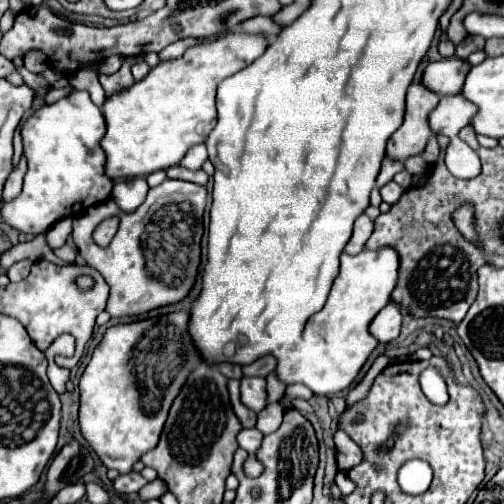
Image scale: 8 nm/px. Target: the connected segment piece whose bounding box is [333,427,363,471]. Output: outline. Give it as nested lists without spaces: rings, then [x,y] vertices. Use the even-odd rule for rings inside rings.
[[[337,427],[333,439],[335,439],[335,445],[339,449],[337,463],[339,463],[341,471],[347,471],[363,461],[363,451],[359,449],[359,445],[355,441],[351,441],[351,437],[347,437],[347,433],[341,427]]]

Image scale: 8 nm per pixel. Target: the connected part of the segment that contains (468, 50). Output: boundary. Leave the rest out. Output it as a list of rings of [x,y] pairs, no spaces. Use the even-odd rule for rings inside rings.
[[[469,35],[469,37],[465,37],[465,39],[455,47],[455,57],[467,59],[473,51],[483,49],[483,45],[485,45],[485,39],[483,39],[483,37],[479,37],[479,35]]]

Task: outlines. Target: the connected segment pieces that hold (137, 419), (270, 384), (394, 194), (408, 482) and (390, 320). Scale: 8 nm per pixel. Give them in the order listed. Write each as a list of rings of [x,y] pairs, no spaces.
[[[185,311],[119,323],[107,329],[93,351],[79,381],[79,425],[107,469],[131,473],[137,459],[157,445],[173,399],[191,369],[201,363],[187,333],[187,323],[189,315]]]
[[[271,371],[271,373],[267,375],[267,393],[269,393],[269,403],[279,401],[281,395],[285,393],[285,385],[279,381],[279,377],[277,377],[275,371]]]
[[[389,181],[389,183],[387,183],[387,185],[383,185],[379,191],[381,191],[383,201],[385,201],[385,203],[389,203],[389,205],[393,205],[393,203],[397,203],[397,201],[399,201],[399,197],[403,195],[403,191],[405,191],[405,189],[403,189],[403,187],[399,187],[395,181]]]
[[[423,459],[407,461],[399,469],[399,485],[409,495],[419,495],[427,491],[431,485],[431,477],[433,477],[431,465],[427,465]]]
[[[391,301],[385,309],[377,313],[377,317],[371,323],[371,333],[379,339],[379,343],[389,343],[397,339],[399,329],[401,329],[401,309]]]

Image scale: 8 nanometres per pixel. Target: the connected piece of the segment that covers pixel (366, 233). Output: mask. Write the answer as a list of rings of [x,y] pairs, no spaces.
[[[365,213],[359,215],[357,221],[355,221],[353,235],[351,235],[351,239],[349,239],[347,247],[345,247],[345,253],[349,253],[349,255],[361,253],[363,247],[365,247],[365,243],[367,243],[367,239],[371,237],[371,233],[373,233],[373,221]]]

